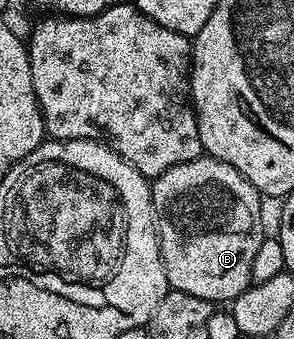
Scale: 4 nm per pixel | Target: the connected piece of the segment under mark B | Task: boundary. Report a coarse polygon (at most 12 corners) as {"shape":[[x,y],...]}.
{"shape":[[207,154],[151,181],[171,291],[231,302],[261,193]]}

